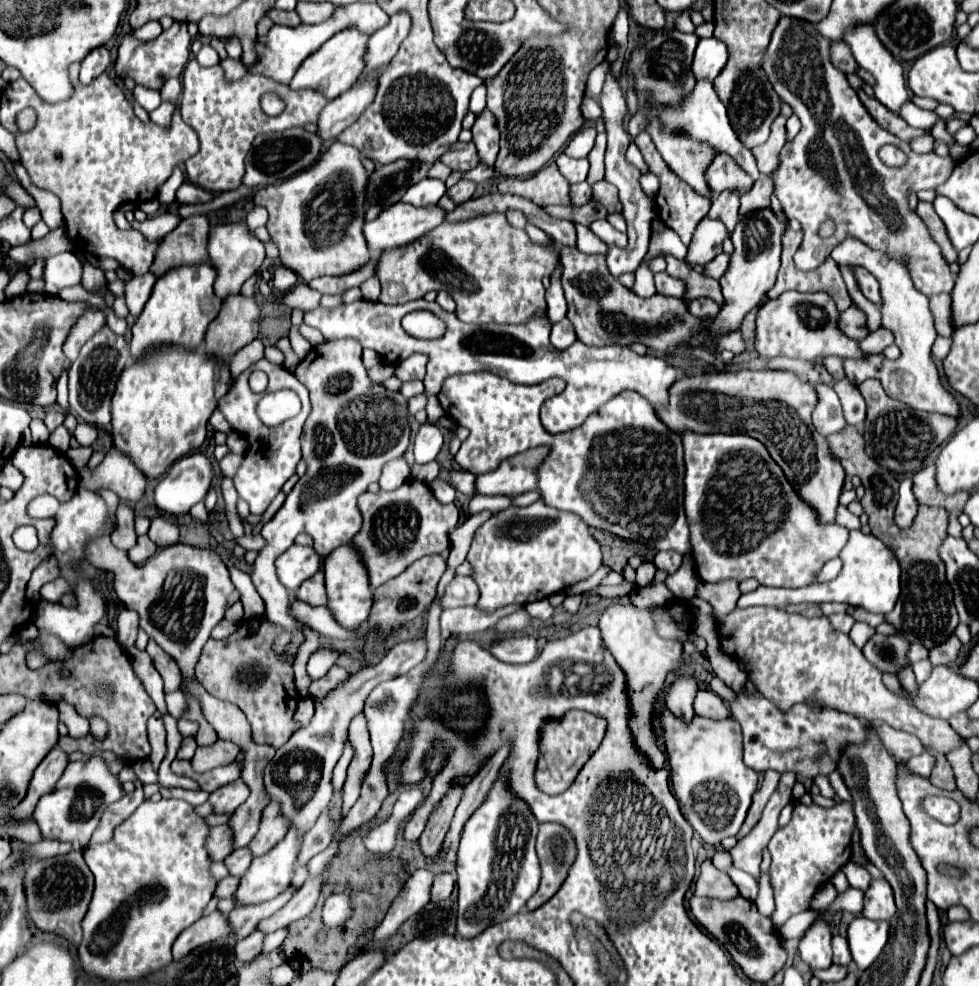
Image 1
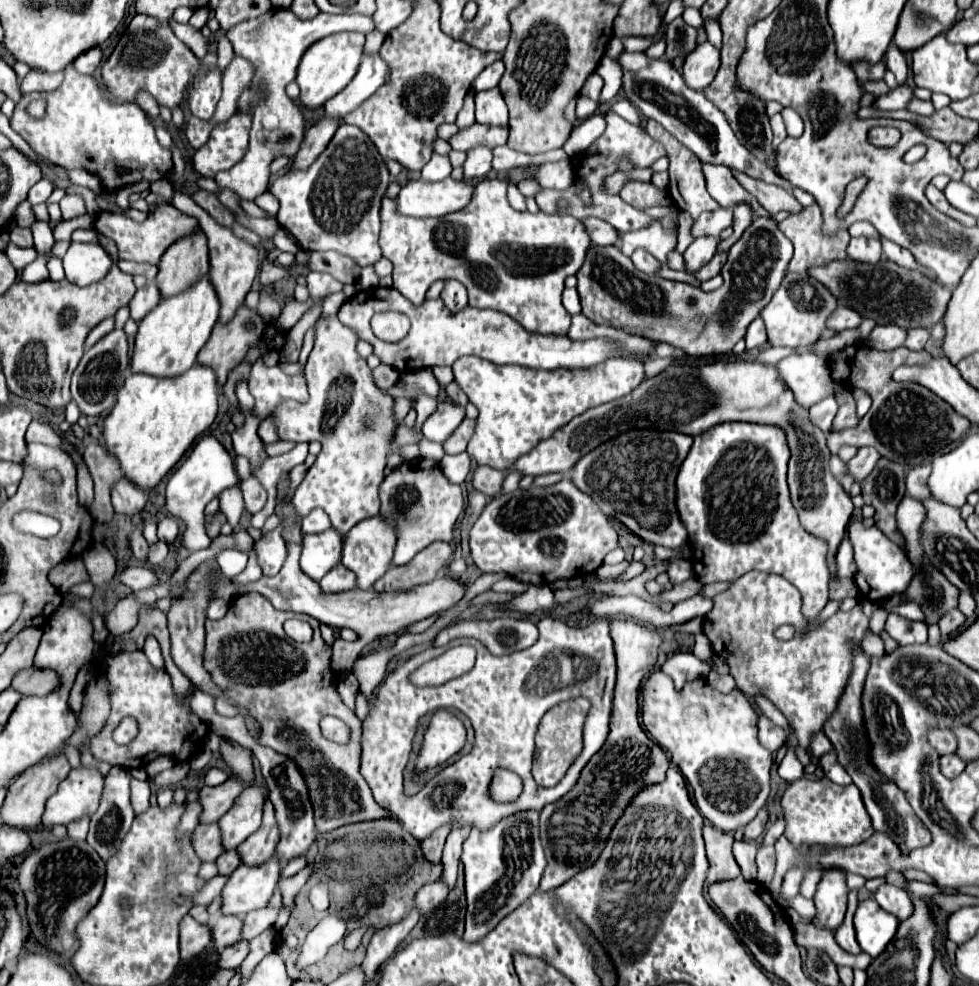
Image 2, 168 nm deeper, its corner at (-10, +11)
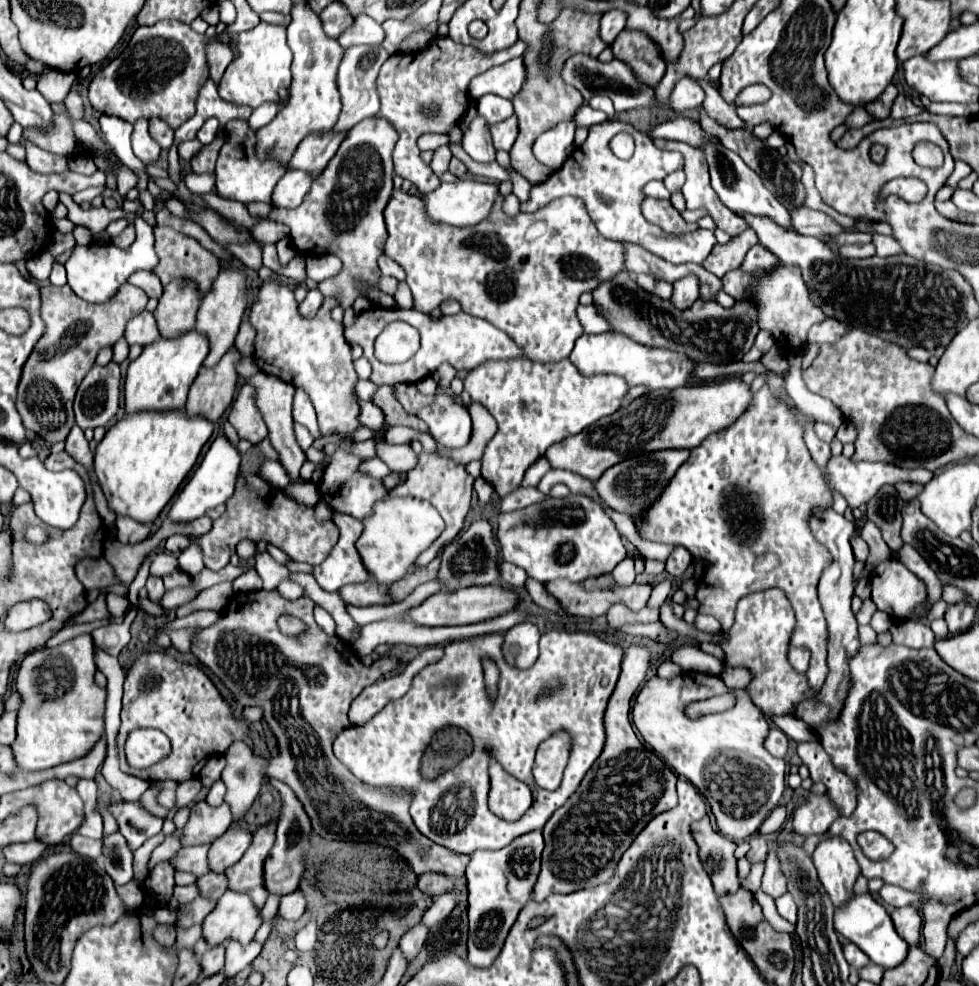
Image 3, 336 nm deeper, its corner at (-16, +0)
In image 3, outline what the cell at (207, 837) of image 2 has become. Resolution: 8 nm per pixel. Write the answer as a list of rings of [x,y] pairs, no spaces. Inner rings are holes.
[[[210,844],[182,848],[174,858],[170,858],[170,864],[174,870],[190,872],[194,876],[204,876],[210,870],[208,868],[208,848]]]

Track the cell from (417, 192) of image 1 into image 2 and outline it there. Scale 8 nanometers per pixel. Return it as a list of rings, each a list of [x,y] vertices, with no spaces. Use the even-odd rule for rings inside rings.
[[[436,153],[432,155],[430,163],[420,171],[422,179],[424,181],[432,181],[432,183],[450,177],[450,173],[452,173],[452,165],[450,165],[448,157],[442,157],[442,155],[436,155]]]

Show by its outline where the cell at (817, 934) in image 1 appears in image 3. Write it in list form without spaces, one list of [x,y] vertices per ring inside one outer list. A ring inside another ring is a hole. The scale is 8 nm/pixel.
[[[828,836],[828,840],[820,840],[812,860],[822,886],[830,894],[834,906],[840,908],[854,894],[854,882],[860,874],[852,846],[840,836]]]

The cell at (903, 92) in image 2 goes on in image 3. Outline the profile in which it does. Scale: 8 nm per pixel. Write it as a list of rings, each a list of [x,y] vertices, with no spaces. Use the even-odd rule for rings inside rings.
[[[854,108],[852,112],[850,112],[850,116],[848,116],[848,120],[844,122],[844,126],[846,128],[862,128],[864,124],[868,124],[872,118],[870,118],[870,114],[864,110],[864,108]]]

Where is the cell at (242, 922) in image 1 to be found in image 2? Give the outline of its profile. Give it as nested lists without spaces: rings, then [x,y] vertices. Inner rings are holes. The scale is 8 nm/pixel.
[[[234,915],[220,917],[212,927],[214,945],[218,949],[222,949],[226,945],[234,945],[242,937],[242,925],[244,925],[244,921],[240,917],[234,917]]]

